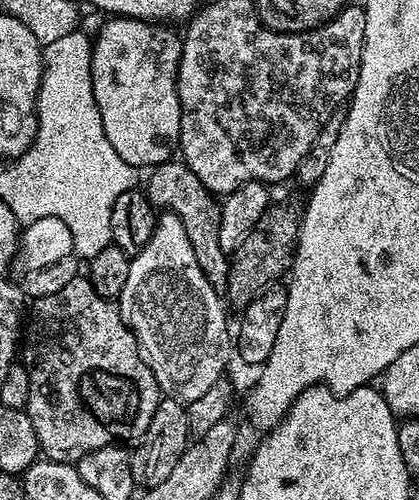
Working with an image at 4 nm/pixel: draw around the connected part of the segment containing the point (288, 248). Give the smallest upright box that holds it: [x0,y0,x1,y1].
[226,204,301,311]

